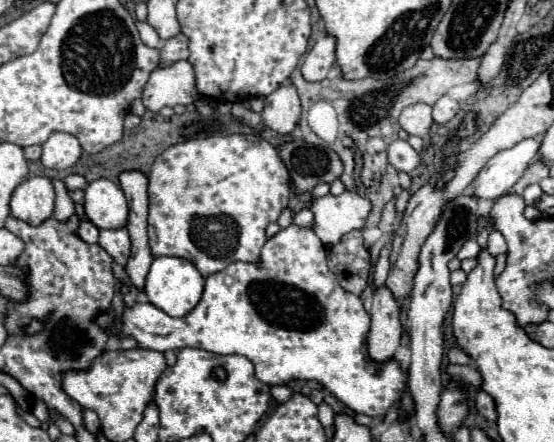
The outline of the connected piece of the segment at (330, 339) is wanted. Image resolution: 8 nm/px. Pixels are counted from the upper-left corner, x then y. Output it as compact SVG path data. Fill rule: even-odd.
M289 225L265 243L259 267L237 261L223 271L209 275L199 305L185 317L169 317L151 303L125 307L121 335L137 339L139 347L153 351L195 347L215 355L243 355L255 365L255 377L267 385L283 385L291 379L315 379L345 407L369 417L383 417L403 397L407 375L396 360L387 362L387 365L375 365L375 361L367 357L367 333L369 315L363 309L361 299L343 291L337 277L327 269L325 245L321 239L309 227Z

